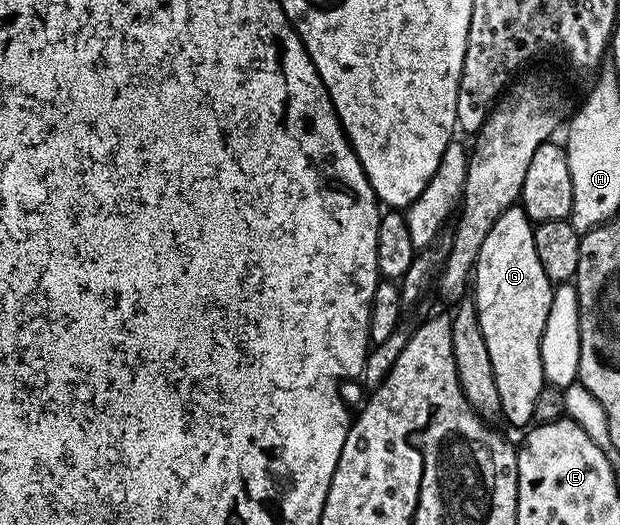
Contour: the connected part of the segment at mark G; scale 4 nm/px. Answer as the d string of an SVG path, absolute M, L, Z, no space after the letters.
M520 205L506 209L491 225L483 249L479 249L475 274L471 280L471 295L477 304L479 329L483 329L483 341L487 341L487 353L491 353L491 369L495 369L495 385L499 389L501 415L513 427L525 429L534 422L535 401L545 388L545 374L541 360L541 338L547 325L547 313L551 309L554 284L550 283L543 265L539 265L539 253L535 253L534 224L525 216Z

